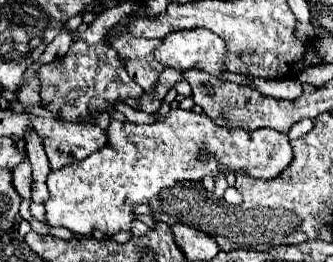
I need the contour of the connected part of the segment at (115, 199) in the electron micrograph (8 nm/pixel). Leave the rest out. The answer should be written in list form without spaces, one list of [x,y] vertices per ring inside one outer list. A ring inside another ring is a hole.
[[[181,108],[169,110],[165,118],[157,118],[153,124],[133,124],[111,120],[107,128],[107,146],[93,152],[89,158],[71,162],[59,170],[51,170],[47,176],[49,200],[45,206],[45,220],[49,226],[69,228],[73,234],[87,236],[91,230],[101,230],[107,234],[117,234],[129,230],[133,218],[133,206],[147,204],[163,188],[171,188],[181,180],[203,180],[205,176],[217,176],[217,172],[247,172],[253,178],[275,178],[279,176],[293,158],[289,136],[271,128],[261,128],[253,132],[225,130],[215,126],[205,114],[187,112]]]

